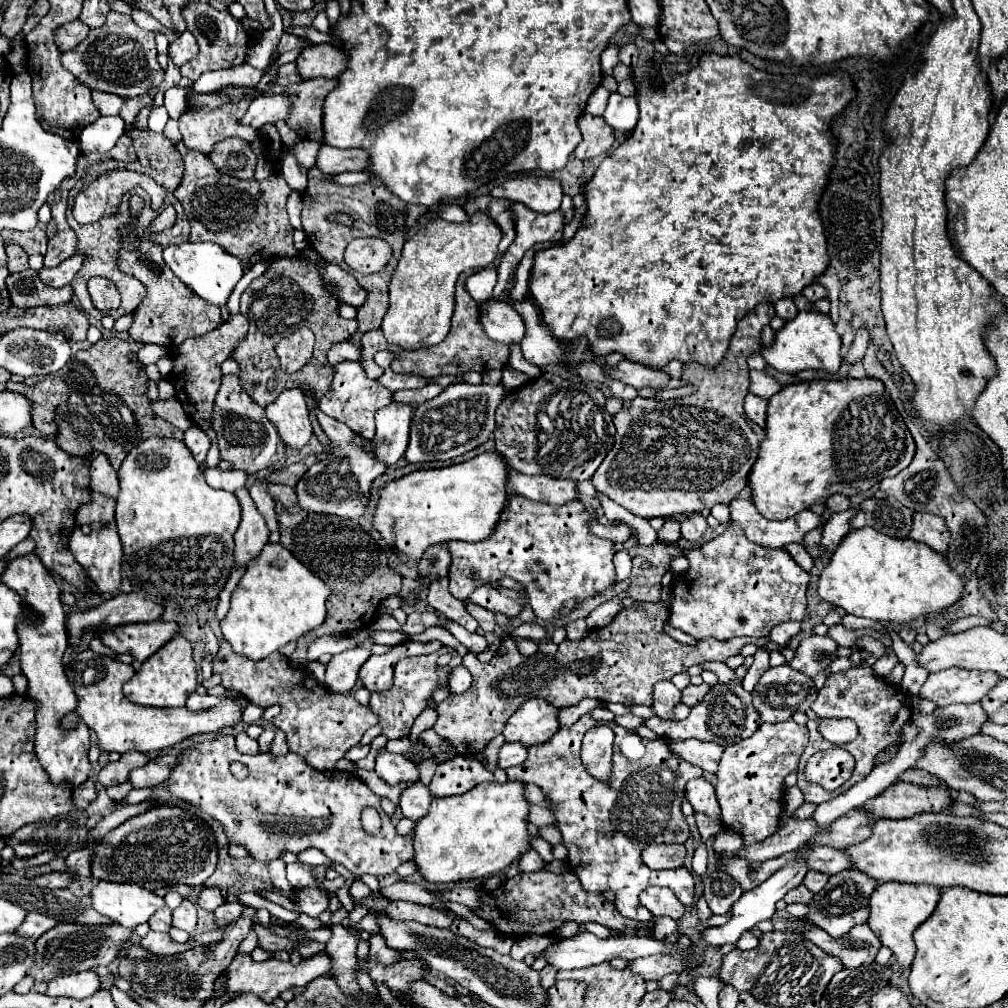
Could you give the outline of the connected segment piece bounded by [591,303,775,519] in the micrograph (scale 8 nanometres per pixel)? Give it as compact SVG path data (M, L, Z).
M759 303L753 311L749 311L737 323L737 331L731 337L729 349L715 367L685 363L683 381L697 387L695 395L669 401L637 397L623 403L623 409L613 415L613 425L617 429L615 445L591 479L599 493L607 495L629 513L643 519L687 515L693 511L701 513L717 503L729 503L737 497L737 493L747 485L747 475L759 455L759 443L765 439L763 427L749 421L743 411L743 399L749 393L747 357L751 353L759 353L761 329L769 325L773 313L775 307L771 303Z

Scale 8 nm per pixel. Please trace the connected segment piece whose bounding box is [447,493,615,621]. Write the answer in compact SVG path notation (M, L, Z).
M509 493L507 505L501 511L497 527L493 529L493 535L489 535L489 539L483 539L477 543L467 543L467 541L447 543L449 553L451 553L451 569L449 569L451 573L447 575L451 595L465 601L479 585L485 583L485 579L489 585L497 585L501 577L513 577L517 583L523 585L533 613L543 621L551 621L561 611L563 601L567 599L581 601L581 599L593 597L595 593L605 591L607 585L615 583L615 567L611 561L613 547L611 547L611 541L599 539L589 531L587 519L589 519L589 513L585 511L579 499L557 507L557 505L547 505L547 503L535 503L521 495Z

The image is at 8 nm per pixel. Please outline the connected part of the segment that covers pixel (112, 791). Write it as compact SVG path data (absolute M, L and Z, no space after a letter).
M125 781L123 785L117 785L117 787L109 787L107 789L107 795L113 799L113 801L117 801L117 799L123 799L129 791L133 789L133 785L129 783L129 781Z

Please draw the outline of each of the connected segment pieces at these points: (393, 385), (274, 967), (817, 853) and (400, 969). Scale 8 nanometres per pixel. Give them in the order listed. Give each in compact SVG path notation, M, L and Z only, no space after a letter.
M387 369L377 379L377 383L381 383L383 387L387 387L391 391L399 391L399 389L417 389L417 387L423 387L423 385L427 385L427 379L421 377L421 381L419 381L417 375L397 375L391 369Z
M237 953L235 959L231 961L231 965L225 969L225 993L223 995L245 995L245 993L255 993L261 1001L271 1003L281 991L291 989L291 987L305 987L309 981L313 981L315 977L329 977L329 969L331 969L331 959L327 957L327 953L319 953L311 959L303 959L301 965L293 965L293 963L285 963L285 961L277 961L277 959L269 959L263 963L255 963L251 959L251 953Z
M821 845L809 851L809 859L805 859L805 863L809 863L809 869L827 875L835 875L839 871L849 869L849 859L843 851L835 851L831 847L821 847Z
M417 959L417 961L399 961L395 965L381 965L381 963L373 963L373 961L367 961L367 967L371 971L371 977L373 981L383 981L387 983L393 992L407 991L411 984L419 979L423 979L423 961Z

